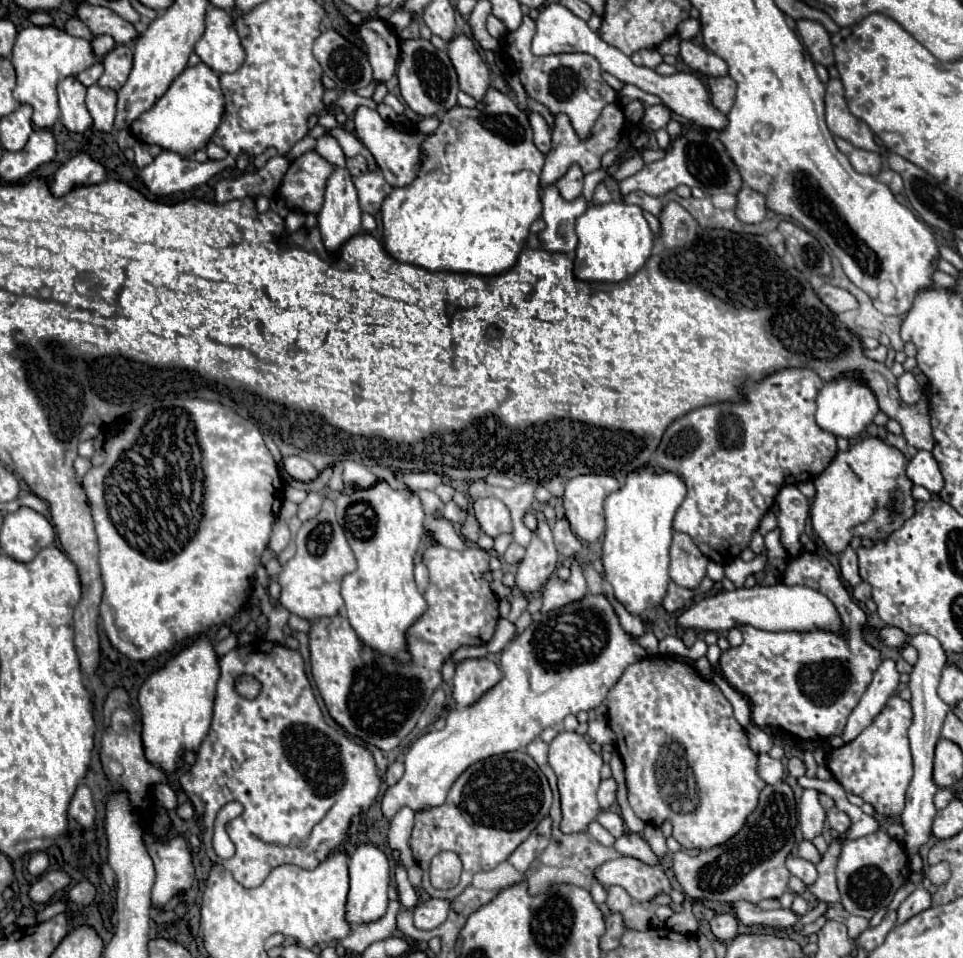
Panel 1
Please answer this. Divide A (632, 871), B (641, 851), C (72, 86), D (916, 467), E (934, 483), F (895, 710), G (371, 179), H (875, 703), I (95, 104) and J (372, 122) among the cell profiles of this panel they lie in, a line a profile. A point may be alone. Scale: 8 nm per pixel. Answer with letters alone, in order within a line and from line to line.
A
B
C
D E
F
G
H
I
J

